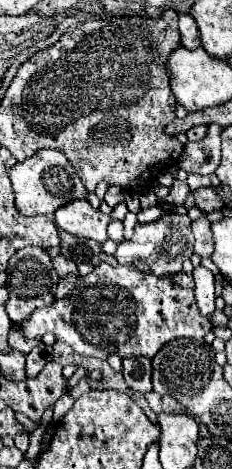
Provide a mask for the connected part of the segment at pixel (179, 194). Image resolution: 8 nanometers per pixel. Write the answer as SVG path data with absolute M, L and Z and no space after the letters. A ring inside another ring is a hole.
M174 176L174 182L172 182L172 188L170 188L170 194L164 198L164 202L168 204L184 204L186 196L190 194L190 188L186 182L178 180L178 176Z

